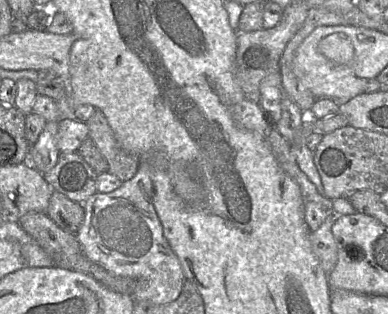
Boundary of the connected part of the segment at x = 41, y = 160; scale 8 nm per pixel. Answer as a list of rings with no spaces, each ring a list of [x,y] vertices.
[[[59,121],[47,122],[29,152],[34,162],[34,168],[43,175],[51,171],[58,161],[60,154],[56,141],[58,125]]]

